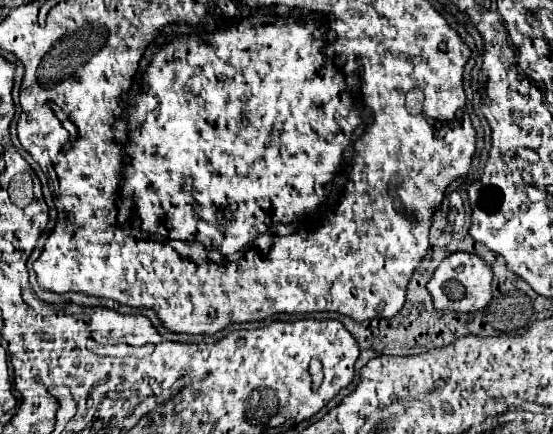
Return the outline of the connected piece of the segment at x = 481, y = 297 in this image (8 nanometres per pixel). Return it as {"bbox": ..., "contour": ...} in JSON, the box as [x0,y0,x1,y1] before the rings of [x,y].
{"bbox":[427,252,493,312],"contour":[[[455,252],[449,254],[433,272],[427,290],[433,298],[433,306],[435,310],[455,310],[455,312],[477,312],[483,310],[491,298],[493,298],[493,290],[491,290],[491,282],[493,282],[493,274],[489,270],[489,266],[485,266],[485,262],[469,252]]]}

